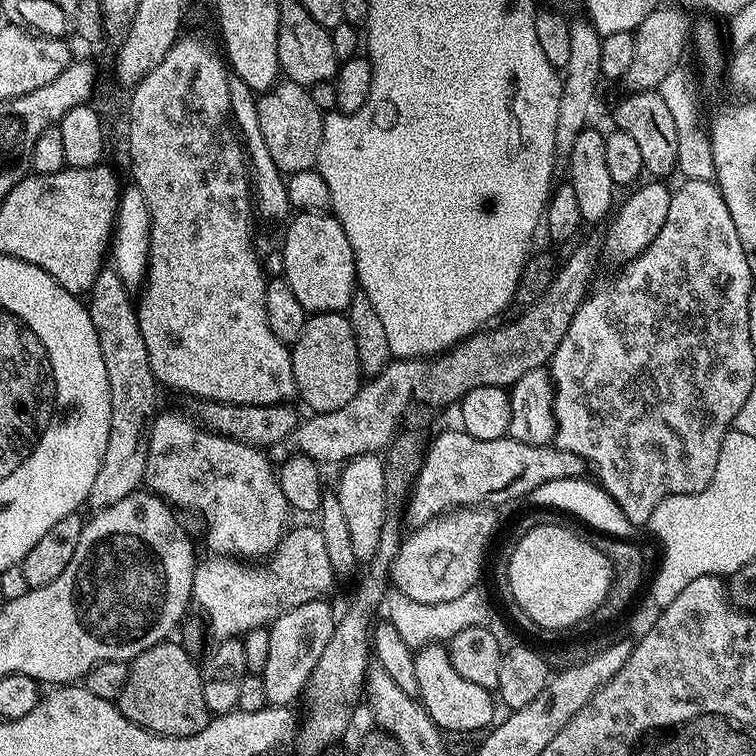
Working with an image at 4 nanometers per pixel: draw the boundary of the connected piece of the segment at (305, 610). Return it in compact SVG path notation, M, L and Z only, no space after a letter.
M324 598L311 600L272 621L268 628L270 654L262 673L269 705L292 706L299 696L305 695L314 666L318 666L318 658L322 658L322 650L326 650L326 642L330 642L336 629L338 616L332 613L328 602Z

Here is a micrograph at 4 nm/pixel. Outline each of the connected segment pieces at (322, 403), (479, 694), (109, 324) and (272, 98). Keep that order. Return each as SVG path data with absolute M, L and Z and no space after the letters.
M318 312L309 315L306 326L302 330L302 338L298 338L298 342L291 345L290 351L296 391L299 399L304 399L312 407L313 413L337 411L340 406L345 406L346 402L350 402L358 394L362 385L358 342L344 312Z
M443 643L427 644L416 652L416 673L420 691L418 699L445 733L476 732L479 728L487 729L493 723L492 715L498 709L493 693L482 686L474 686L474 682L466 682L466 678L454 670L448 649Z
M110 266L101 268L98 278L94 278L94 286L86 294L86 307L98 334L98 346L102 346L106 378L110 378L110 434L106 454L102 454L94 486L90 486L86 501L89 509L99 510L114 506L114 502L122 502L122 498L141 491L146 474L146 454L150 450L150 434L158 415L158 385L156 375L150 370L146 342L142 342L133 293Z
M290 79L277 83L276 87L268 89L257 99L258 122L262 122L262 138L266 138L266 146L270 150L270 158L274 158L274 166L278 166L285 174L301 172L316 168L316 159L320 154L320 143L326 129L326 119L320 113L316 100L309 89L302 84L295 84Z

